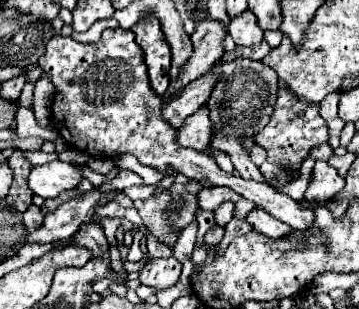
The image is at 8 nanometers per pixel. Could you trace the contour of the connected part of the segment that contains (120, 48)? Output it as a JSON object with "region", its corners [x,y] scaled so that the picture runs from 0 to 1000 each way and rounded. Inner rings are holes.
{"region":[[[337,87],[292,94],[270,139],[220,139],[198,120],[153,113],[153,126],[142,126],[136,146],[131,146],[125,178],[109,191],[109,217],[120,223],[120,236],[142,256],[142,269],[153,282],[153,320],[142,327],[148,411],[170,430],[170,443],[203,482],[237,489],[248,502],[292,502],[292,508],[359,495],[359,502],[376,502],[387,515],[387,528],[432,540],[448,560],[499,553],[526,579],[577,579],[599,599],[627,599],[627,605],[649,612],[655,625],[666,625],[671,638],[699,644],[716,670],[733,670],[749,696],[811,728],[816,741],[850,748],[850,735],[866,735],[866,722],[877,722],[872,683],[838,676],[827,650],[766,618],[755,599],[710,592],[710,586],[688,586],[688,579],[638,566],[638,560],[610,547],[610,534],[593,521],[593,508],[582,495],[554,495],[554,489],[532,489],[521,476],[499,476],[499,463],[487,450],[487,417],[465,411],[465,398],[454,398],[454,379],[443,372],[443,333],[454,320],[415,275],[398,172],[393,172],[393,152],[376,139],[370,100],[337,94]]]}

